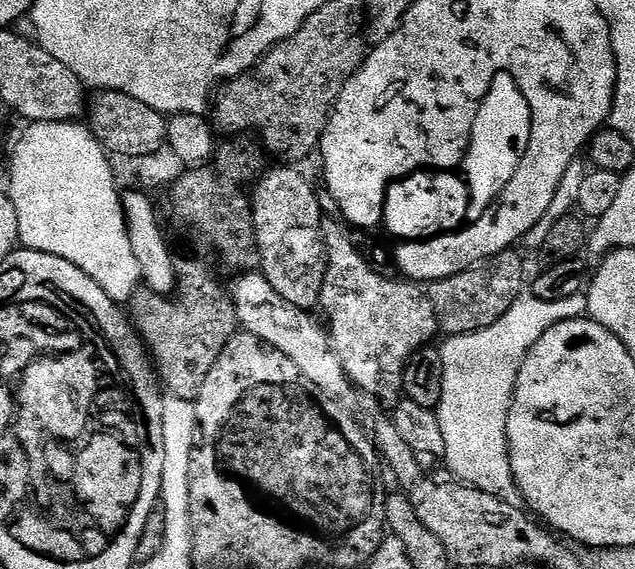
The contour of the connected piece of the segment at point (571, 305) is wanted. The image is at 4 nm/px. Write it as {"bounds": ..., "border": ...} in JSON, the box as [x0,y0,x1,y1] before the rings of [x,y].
{"bounds":[437,292,587,504],"border":[[[583,292],[568,296],[565,300],[537,300],[530,296],[520,296],[520,298],[511,305],[509,312],[505,312],[505,316],[501,316],[497,320],[497,324],[493,324],[489,328],[478,330],[472,334],[457,334],[446,339],[447,343],[441,346],[443,356],[443,395],[437,407],[439,423],[441,424],[441,436],[445,436],[445,452],[441,458],[442,461],[447,461],[448,467],[446,466],[446,469],[450,471],[454,477],[458,478],[460,482],[466,482],[469,486],[475,486],[481,492],[489,492],[489,496],[497,496],[502,502],[515,504],[520,501],[519,489],[515,486],[515,477],[511,471],[511,457],[507,455],[507,417],[509,416],[509,408],[511,407],[511,397],[515,394],[515,381],[519,375],[519,369],[525,360],[525,356],[533,348],[533,344],[537,340],[541,340],[541,336],[545,336],[545,332],[549,332],[549,328],[553,328],[565,320],[582,318],[586,314],[587,296],[586,293]]]}

